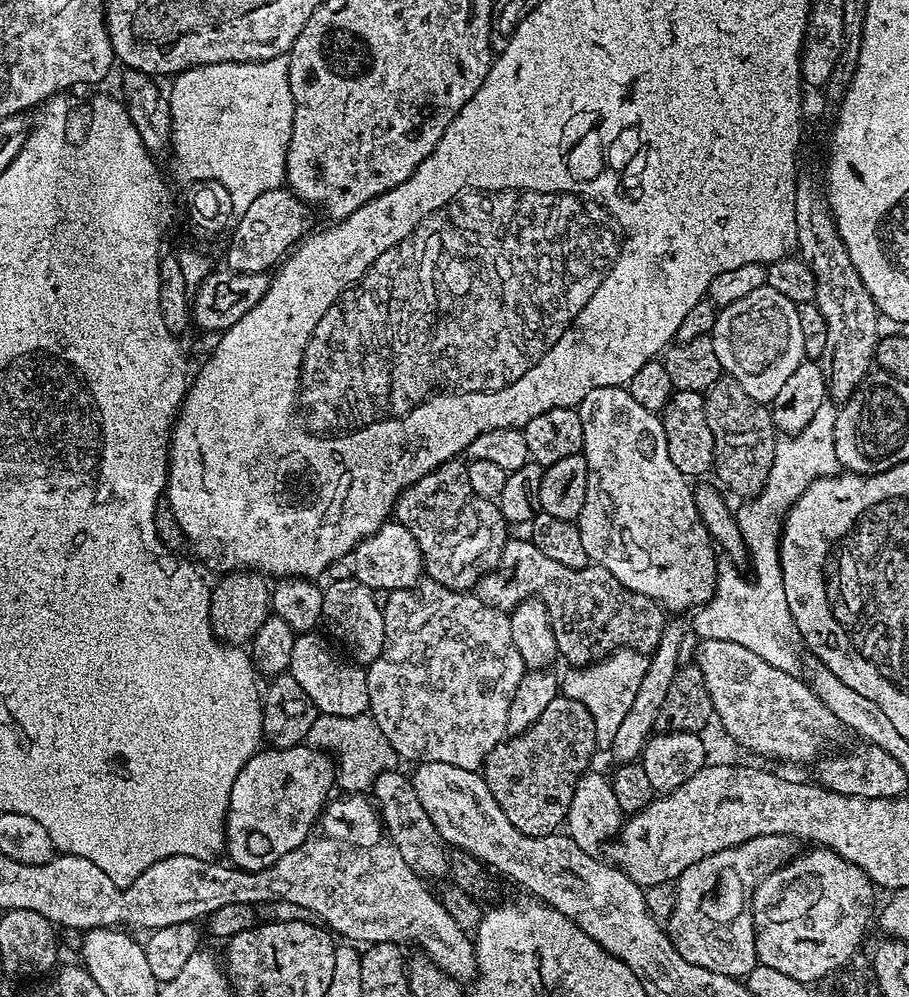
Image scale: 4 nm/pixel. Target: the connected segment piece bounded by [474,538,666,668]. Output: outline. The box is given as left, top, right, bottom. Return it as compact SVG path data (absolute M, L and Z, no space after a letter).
M509 538L504 543L498 566L476 583L474 595L486 602L486 606L494 606L505 614L511 613L523 600L541 600L550 614L557 653L578 668L605 660L619 648L651 654L666 623L665 609L646 598L646 594L622 586L610 570L594 563L589 563L587 568L561 566L546 558L528 538Z

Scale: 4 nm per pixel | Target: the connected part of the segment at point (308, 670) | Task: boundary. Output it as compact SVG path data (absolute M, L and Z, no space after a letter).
M315 631L299 633L292 643L288 669L288 674L298 682L320 714L353 717L369 711L367 671L344 657L325 635Z

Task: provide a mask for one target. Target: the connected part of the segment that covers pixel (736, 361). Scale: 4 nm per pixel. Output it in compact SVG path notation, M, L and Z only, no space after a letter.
M765 286L716 313L710 335L721 369L735 378L738 386L759 404L771 405L786 378L790 378L806 358L796 305L790 298L778 294L778 290Z

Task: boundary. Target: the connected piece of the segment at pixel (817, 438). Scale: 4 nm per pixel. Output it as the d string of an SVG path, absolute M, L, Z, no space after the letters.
M826 402L818 406L814 418L802 426L800 432L784 434L777 439L774 450L774 462L768 475L766 491L763 493L764 508L736 508L734 517L738 527L741 528L742 538L747 548L747 559L752 562L752 572L756 577L747 580L740 576L740 568L732 562L720 562L716 565L716 589L714 594L700 608L695 609L691 617L692 628L697 632L700 640L721 640L722 642L736 642L738 646L746 646L753 654L758 654L762 662L770 662L770 666L778 666L778 670L786 670L786 674L800 676L800 656L796 653L791 642L788 641L788 628L790 632L790 617L786 606L786 590L782 582L780 569L780 535L781 525L772 521L772 516L779 517L785 510L791 508L795 500L811 486L818 478L839 476L842 469L838 462L838 454L834 454L834 426L838 408L835 403Z

